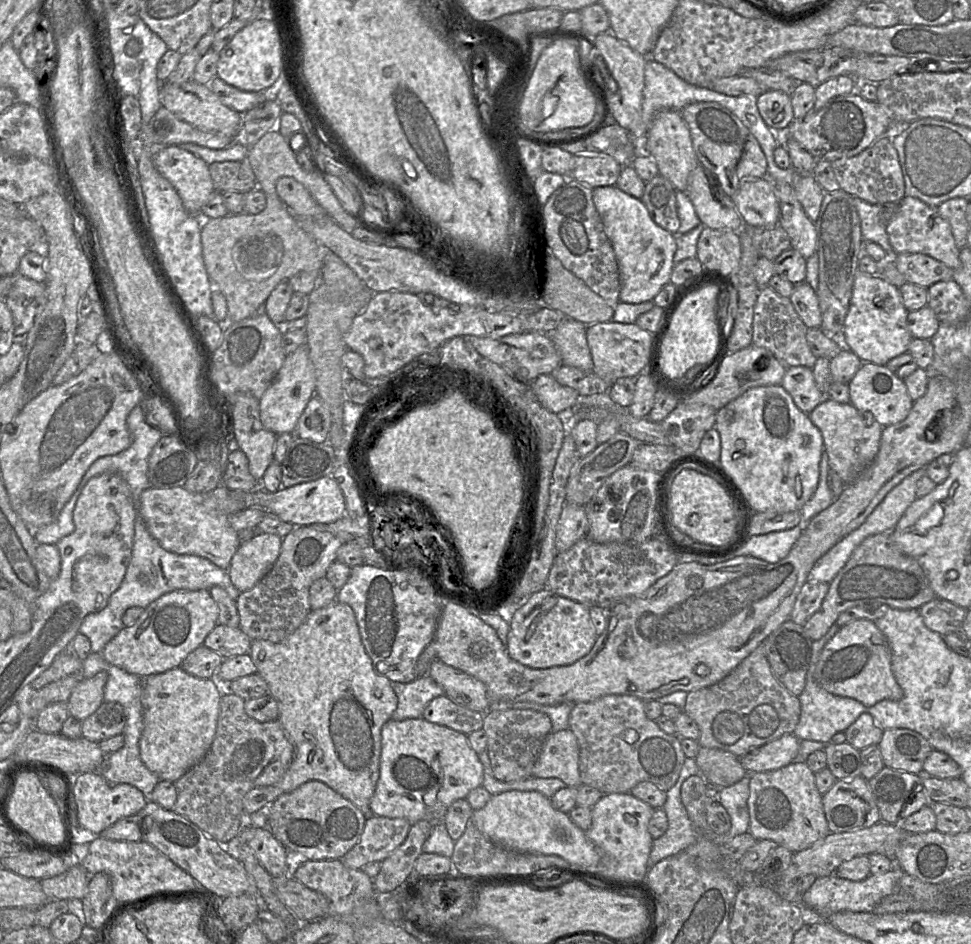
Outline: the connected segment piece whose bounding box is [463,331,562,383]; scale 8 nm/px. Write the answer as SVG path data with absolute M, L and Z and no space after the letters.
M524 331L519 334L509 335L500 339L479 337L463 337L483 357L494 364L505 368L515 379L520 382L531 383L540 375L552 374L562 364L560 354L554 345L550 334Z

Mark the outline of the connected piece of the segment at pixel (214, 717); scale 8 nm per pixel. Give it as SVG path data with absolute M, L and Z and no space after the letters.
M182 667L143 678L143 728L139 739L139 753L145 766L160 780L175 782L204 758L216 733L222 693L223 684L215 677L198 678L184 671Z

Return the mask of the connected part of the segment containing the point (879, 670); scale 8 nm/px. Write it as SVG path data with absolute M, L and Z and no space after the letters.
M859 619L841 627L825 644L815 665L814 678L826 691L853 698L867 707L882 700L899 701L904 692L893 675L891 659L885 635L873 621Z

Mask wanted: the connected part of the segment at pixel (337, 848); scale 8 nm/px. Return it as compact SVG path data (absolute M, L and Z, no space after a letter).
M311 780L305 782L295 790L282 794L267 808L268 826L267 828L292 854L296 855L296 863L301 860L330 860L342 859L359 841L360 836L364 830L367 815L355 806L350 800L346 799L335 790L327 786L325 783L318 780Z

